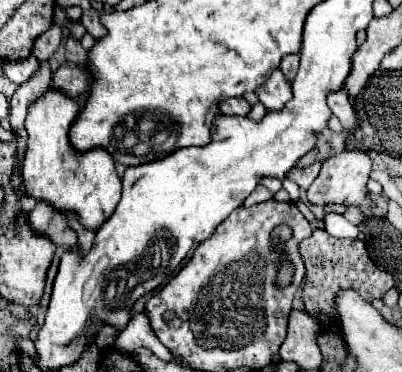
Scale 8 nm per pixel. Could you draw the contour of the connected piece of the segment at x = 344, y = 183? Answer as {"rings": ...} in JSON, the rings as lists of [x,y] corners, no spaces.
{"rings":[[[360,149],[340,151],[322,163],[322,171],[308,187],[306,197],[314,205],[326,205],[326,203],[344,203],[344,205],[356,205],[356,207],[370,205],[368,189],[366,189],[370,171],[372,171],[372,159],[366,151],[360,151]]]}

